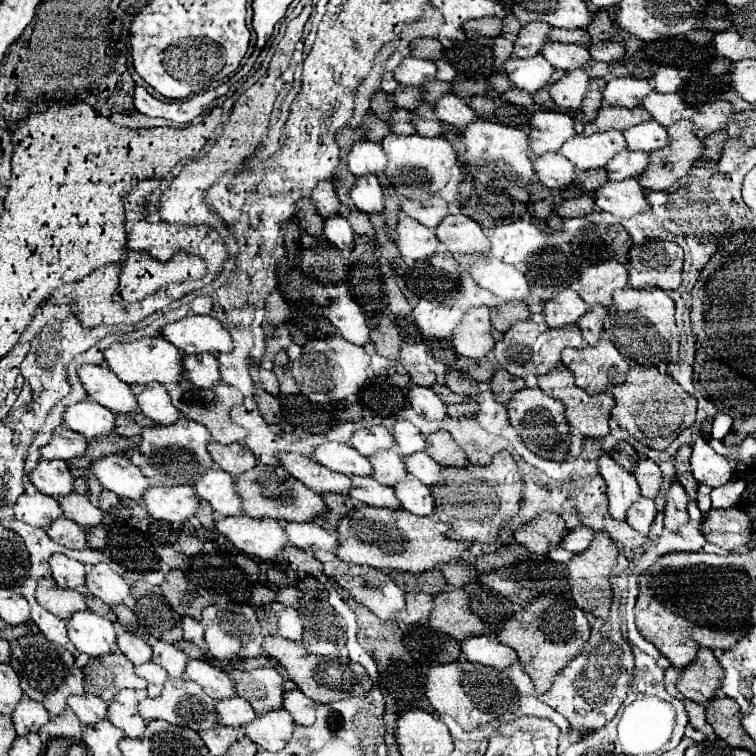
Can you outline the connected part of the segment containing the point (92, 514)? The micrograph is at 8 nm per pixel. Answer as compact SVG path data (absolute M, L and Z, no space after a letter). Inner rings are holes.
M70 492L66 496L58 496L56 502L60 504L60 508L64 512L64 518L74 520L76 524L80 524L86 530L92 528L92 526L98 526L102 522L102 510L92 506L90 500L82 494Z

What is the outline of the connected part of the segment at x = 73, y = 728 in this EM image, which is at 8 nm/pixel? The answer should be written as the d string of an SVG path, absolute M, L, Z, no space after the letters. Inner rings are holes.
M66 708L60 716L52 718L48 724L44 724L38 734L40 738L46 742L50 738L72 738L72 740L80 740L82 732L82 724L80 720L74 716L74 712L70 712L70 708Z

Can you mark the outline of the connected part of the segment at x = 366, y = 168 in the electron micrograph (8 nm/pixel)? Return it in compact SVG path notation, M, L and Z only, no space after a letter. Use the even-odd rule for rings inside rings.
M358 140L348 154L348 168L354 176L380 174L386 168L386 154L376 142Z

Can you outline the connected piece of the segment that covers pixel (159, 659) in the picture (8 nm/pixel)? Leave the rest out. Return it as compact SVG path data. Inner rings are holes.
M150 640L150 646L154 652L152 662L160 664L172 678L182 678L188 656L180 648L176 648L174 644L168 644L162 640Z

